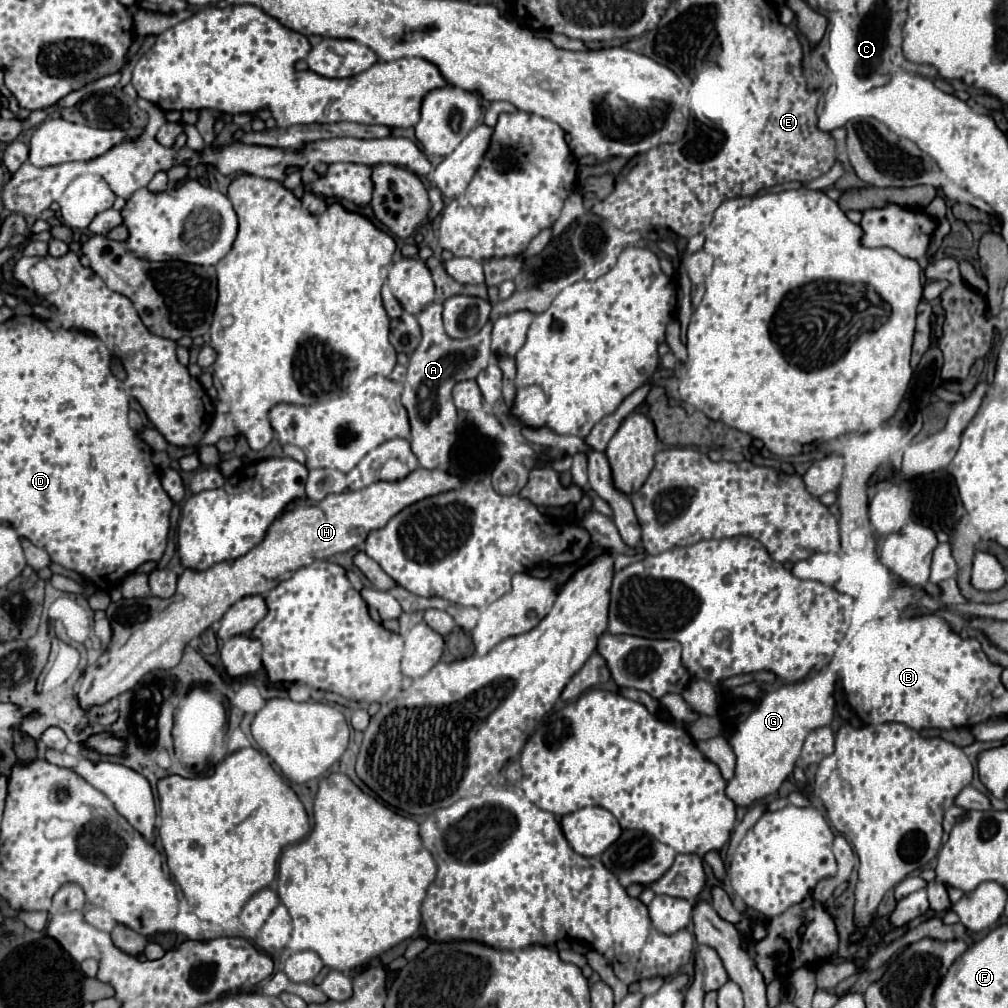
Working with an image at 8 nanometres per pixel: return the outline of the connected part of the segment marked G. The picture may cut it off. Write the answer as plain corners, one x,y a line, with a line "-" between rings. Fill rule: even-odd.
831,661
823,671
807,677
807,681
783,685
765,695
751,711
751,715
725,731
725,739
735,751
737,767
733,779
727,781
725,795
737,807
751,807
753,803
777,793
781,783
793,773
801,747
809,731
825,727
833,721
835,711
835,681
841,679
841,667

